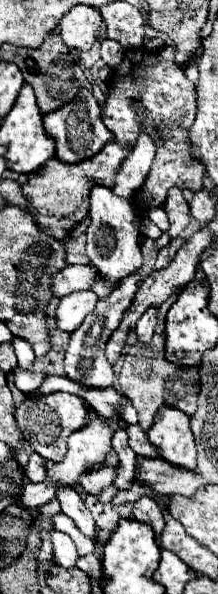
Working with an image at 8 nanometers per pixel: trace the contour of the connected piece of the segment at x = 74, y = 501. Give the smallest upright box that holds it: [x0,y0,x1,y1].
[56,485,96,535]

